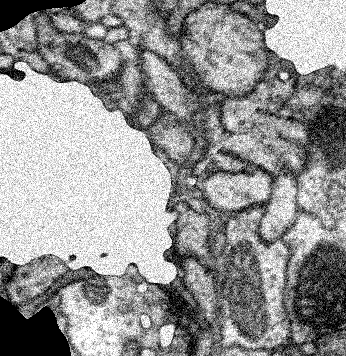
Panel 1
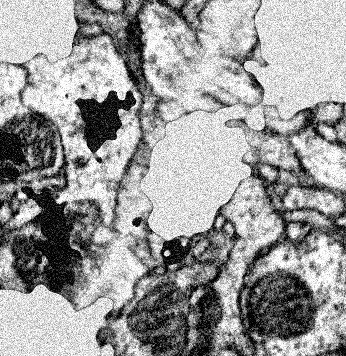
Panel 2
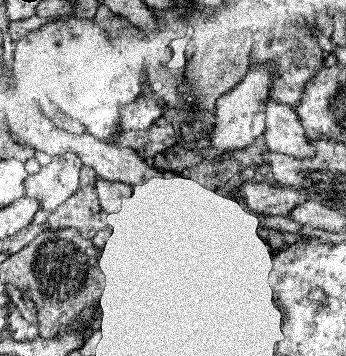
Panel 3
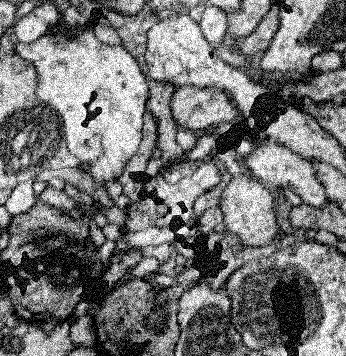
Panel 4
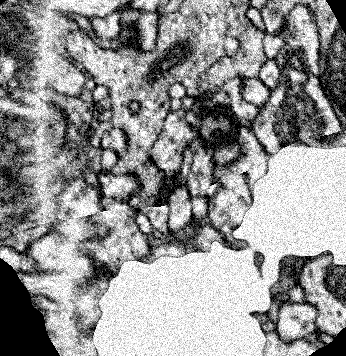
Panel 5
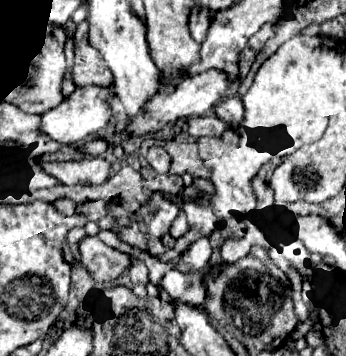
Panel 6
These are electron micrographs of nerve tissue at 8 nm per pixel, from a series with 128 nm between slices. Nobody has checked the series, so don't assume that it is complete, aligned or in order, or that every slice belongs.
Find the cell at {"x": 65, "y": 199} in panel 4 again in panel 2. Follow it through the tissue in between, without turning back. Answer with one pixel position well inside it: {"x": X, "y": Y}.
{"x": 32, "y": 208}

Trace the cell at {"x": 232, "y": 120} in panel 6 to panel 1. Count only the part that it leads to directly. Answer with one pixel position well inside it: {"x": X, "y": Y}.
{"x": 164, "y": 83}

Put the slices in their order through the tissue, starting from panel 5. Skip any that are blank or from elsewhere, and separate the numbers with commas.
5, 4, 2, 6, 3, 1

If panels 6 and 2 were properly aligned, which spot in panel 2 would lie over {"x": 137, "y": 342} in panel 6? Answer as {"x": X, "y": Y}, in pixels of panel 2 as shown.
{"x": 156, "y": 327}

